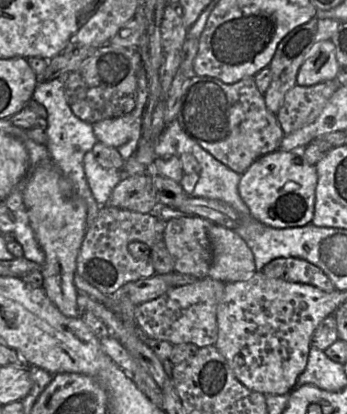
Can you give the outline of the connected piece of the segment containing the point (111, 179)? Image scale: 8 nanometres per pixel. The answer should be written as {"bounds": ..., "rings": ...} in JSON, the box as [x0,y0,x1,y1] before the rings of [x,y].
{"bounds":[83,151,125,206],"rings":[[[90,151],[84,155],[83,168],[94,200],[100,206],[107,204],[113,189],[125,176],[121,170],[100,166]]]}

